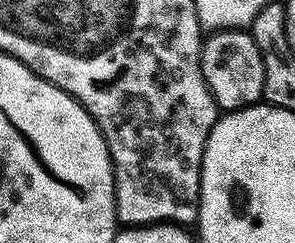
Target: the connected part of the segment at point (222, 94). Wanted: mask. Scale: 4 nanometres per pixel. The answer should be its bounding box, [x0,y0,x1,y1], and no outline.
[202,30,266,113]

